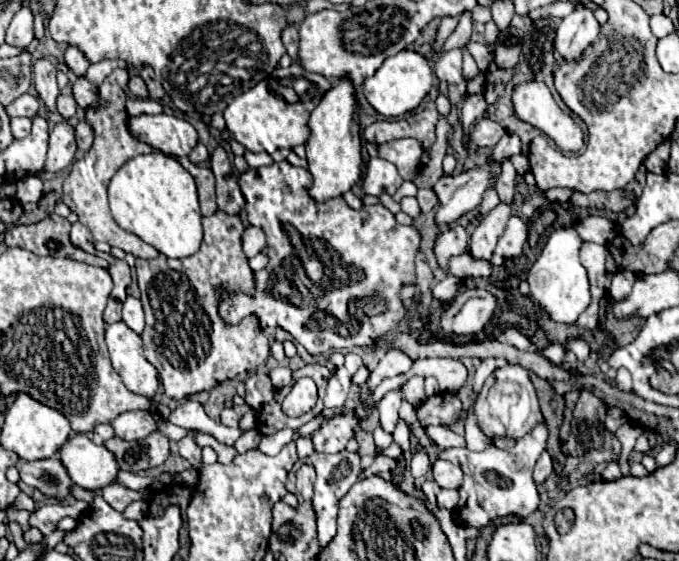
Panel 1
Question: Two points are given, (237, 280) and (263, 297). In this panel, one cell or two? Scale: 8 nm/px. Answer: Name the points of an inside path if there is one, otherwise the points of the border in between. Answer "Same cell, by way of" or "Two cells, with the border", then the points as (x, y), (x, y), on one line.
Two cells, with the border (221, 317), (218, 314), (216, 288), (224, 285), (227, 289), (233, 291), (244, 291), (245, 293), (253, 294), (255, 288), (254, 272)

